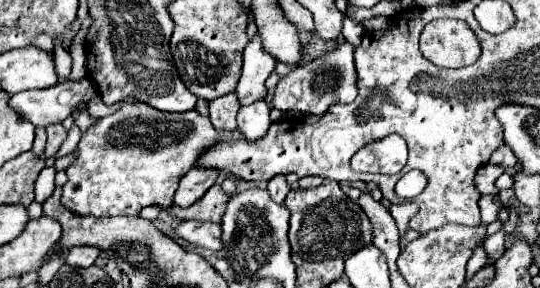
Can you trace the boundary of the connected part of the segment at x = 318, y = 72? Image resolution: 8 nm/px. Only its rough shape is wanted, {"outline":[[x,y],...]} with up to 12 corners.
{"outline":[[342,41],[282,77],[278,111],[322,115],[358,95],[354,45]]}

